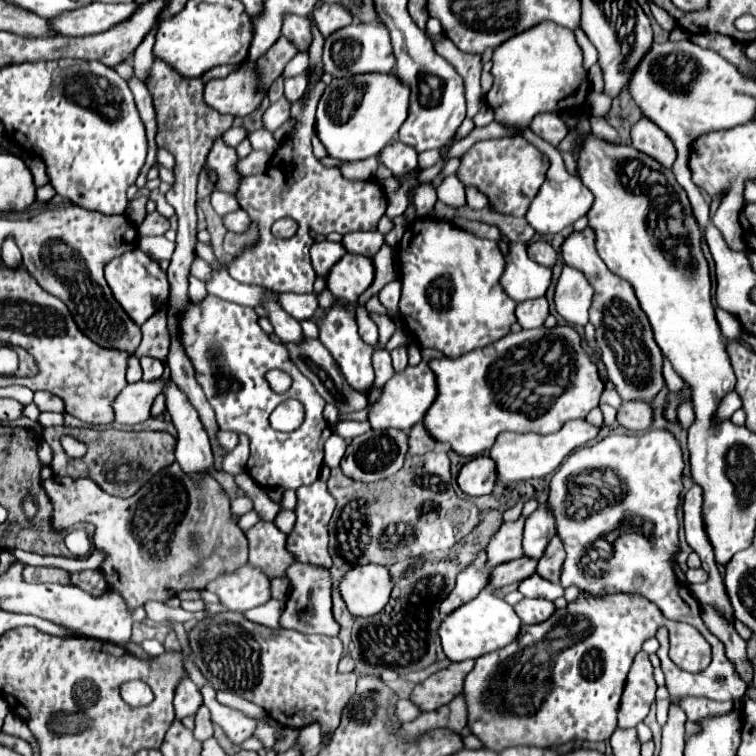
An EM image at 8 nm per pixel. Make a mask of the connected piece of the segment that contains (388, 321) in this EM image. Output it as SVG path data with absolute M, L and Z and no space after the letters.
M370 312L370 318L376 322L378 330L380 330L380 348L386 346L386 342L390 340L396 324L392 322L392 318L388 314L378 314L378 312Z

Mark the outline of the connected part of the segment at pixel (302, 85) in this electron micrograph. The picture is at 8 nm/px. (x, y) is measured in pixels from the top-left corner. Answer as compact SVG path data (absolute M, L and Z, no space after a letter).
M305 75L284 80L284 96L292 104L299 100L306 91L308 82Z

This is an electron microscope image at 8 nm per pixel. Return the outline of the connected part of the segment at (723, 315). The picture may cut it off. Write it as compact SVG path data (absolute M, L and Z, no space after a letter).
M716 308L716 320L718 320L726 340L740 340L742 328L740 328L740 322L736 320L736 316L732 316L730 312L726 312L722 308Z

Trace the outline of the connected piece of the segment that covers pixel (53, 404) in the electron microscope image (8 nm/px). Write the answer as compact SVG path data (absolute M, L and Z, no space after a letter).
M36 392L34 404L38 410L50 410L50 412L64 412L64 402L58 396L52 396L50 392Z

